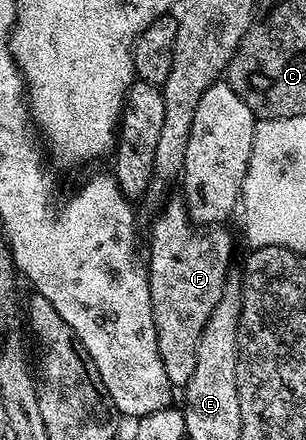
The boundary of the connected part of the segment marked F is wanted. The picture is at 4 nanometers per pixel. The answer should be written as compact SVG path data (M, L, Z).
M180 198L166 201L152 224L148 252L146 248L150 298L162 366L166 366L166 374L174 386L190 382L198 338L202 338L202 330L206 330L206 322L210 322L210 314L214 314L214 306L218 306L230 278L232 236L226 229L195 224Z

